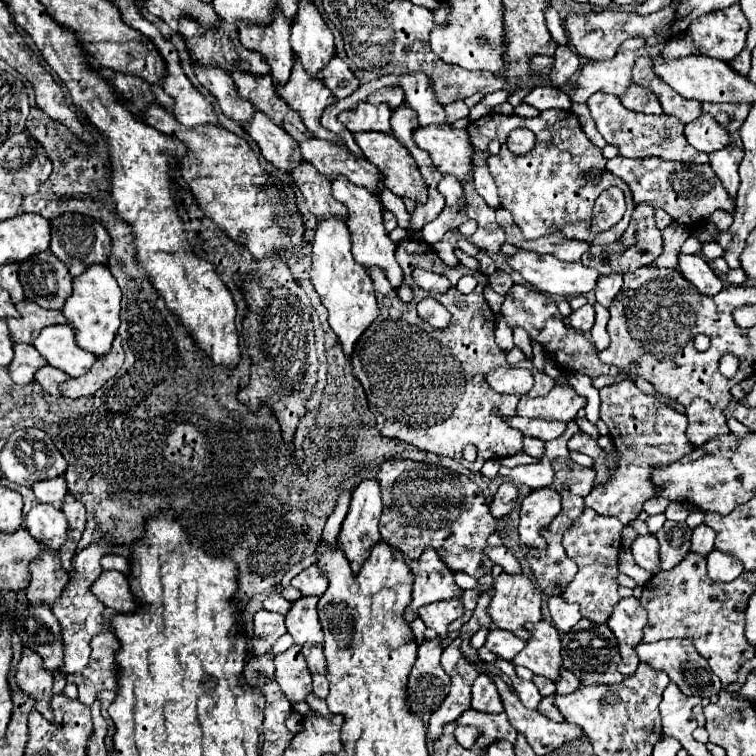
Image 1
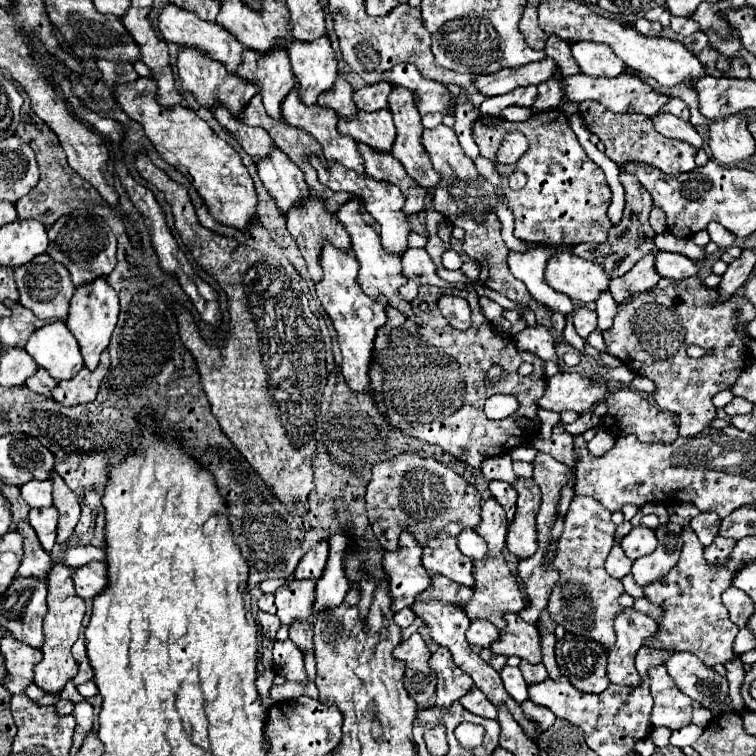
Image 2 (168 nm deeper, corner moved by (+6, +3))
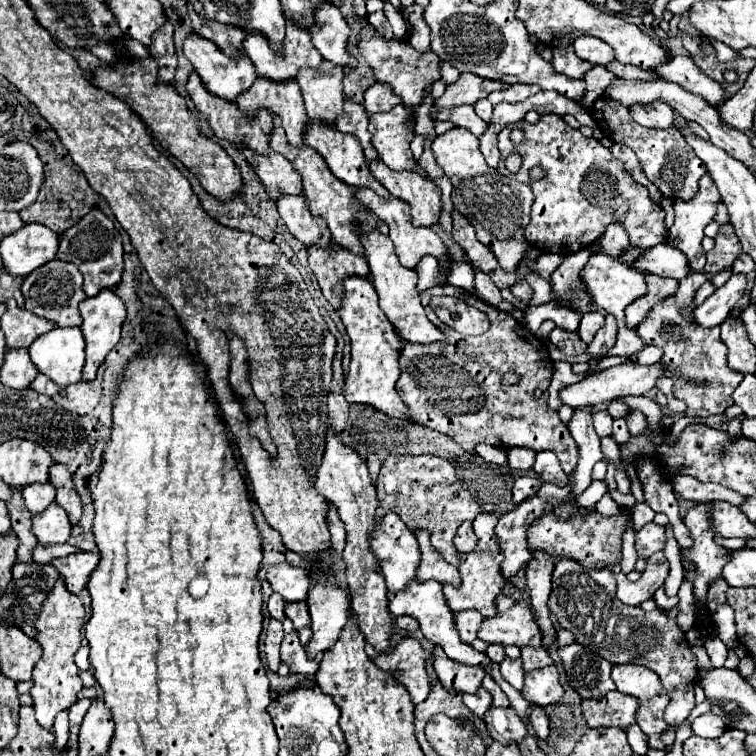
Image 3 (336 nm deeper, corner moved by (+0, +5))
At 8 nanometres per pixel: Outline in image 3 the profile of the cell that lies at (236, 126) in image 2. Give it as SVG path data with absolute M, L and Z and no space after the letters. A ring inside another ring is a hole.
M241 150L241 152L257 172L269 200L277 202L285 194L293 194L293 196L305 194L301 174L281 154L271 152L271 156L259 156L253 150Z

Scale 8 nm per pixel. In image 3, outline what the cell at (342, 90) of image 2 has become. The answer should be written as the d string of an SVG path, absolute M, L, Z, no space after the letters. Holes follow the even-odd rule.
M345 100L345 106L343 106L345 114L341 118L337 118L337 124L335 128L343 134L353 134L359 144L363 146L363 154L365 154L365 160L367 162L375 162L379 160L379 156L375 154L375 148L369 144L371 142L371 134L367 130L367 112L363 106L351 102L351 100Z

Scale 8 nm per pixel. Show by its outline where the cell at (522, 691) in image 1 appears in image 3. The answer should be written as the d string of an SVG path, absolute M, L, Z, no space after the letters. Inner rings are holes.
M505 658L501 662L501 674L503 678L517 690L523 688L523 666L521 666L521 660L511 660L511 658Z

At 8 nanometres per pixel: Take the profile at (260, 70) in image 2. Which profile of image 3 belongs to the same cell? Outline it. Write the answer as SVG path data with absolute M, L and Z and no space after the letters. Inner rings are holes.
M257 78L255 86L239 98L239 110L247 118L255 118L257 110L265 108L269 114L281 118L281 124L287 134L287 142L295 148L301 148L305 128L309 124L303 96L297 82L267 82L267 78Z

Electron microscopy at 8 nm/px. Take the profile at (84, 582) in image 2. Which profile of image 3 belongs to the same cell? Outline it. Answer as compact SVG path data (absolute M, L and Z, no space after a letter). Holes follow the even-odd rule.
M75 552L75 554L69 554L65 558L57 558L51 564L65 578L67 590L71 594L79 594L85 588L89 574L99 564L99 554L97 552Z

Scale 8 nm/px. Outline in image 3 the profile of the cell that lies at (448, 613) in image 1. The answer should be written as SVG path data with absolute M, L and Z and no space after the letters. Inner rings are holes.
M413 528L411 532L417 538L419 550L421 550L421 564L417 568L417 578L419 580L439 580L441 584L449 582L453 586L459 586L459 572L457 572L457 568L447 564L443 560L443 556L433 550L431 540L429 540L429 536L431 536L429 530Z

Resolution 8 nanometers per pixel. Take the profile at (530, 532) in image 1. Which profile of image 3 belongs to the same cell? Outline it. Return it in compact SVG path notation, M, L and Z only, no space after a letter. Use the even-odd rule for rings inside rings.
M543 482L537 496L527 498L513 512L499 518L499 522L495 526L495 534L497 534L499 550L505 556L501 562L503 578L507 578L507 580L513 578L519 572L521 564L525 564L527 560L533 558L533 554L527 550L527 528L533 524L535 518L539 518L539 514L543 514L547 500L551 496L565 498L567 494L569 494L567 486L559 488L559 486Z

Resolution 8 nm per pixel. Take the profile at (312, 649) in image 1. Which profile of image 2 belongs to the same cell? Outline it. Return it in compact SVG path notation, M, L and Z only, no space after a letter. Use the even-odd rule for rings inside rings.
M311 622L293 624L293 628L289 628L289 638L295 642L295 646L301 652L313 652L313 628L311 628Z

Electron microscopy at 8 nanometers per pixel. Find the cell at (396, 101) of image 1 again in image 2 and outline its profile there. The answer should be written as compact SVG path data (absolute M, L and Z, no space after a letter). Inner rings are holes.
M389 82L369 84L369 86L365 86L365 88L361 88L361 90L355 92L355 96L353 96L355 106L359 110L367 110L367 112L387 108L391 90L393 90L393 84L389 84Z

